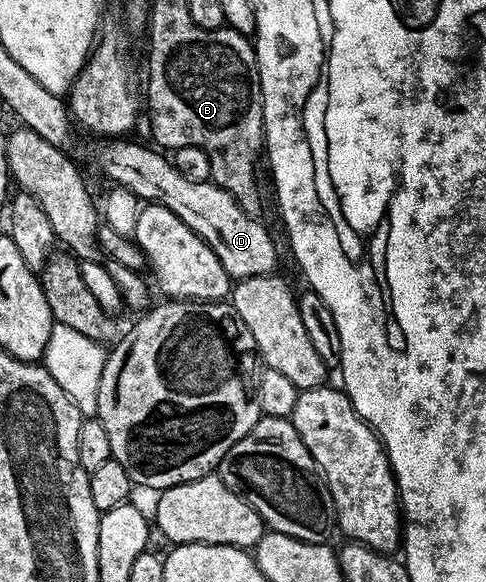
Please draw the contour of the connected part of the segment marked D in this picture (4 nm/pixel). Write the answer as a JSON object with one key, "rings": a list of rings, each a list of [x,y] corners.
{"rings":[[[132,139],[102,143],[96,153],[96,165],[112,180],[110,182],[128,189],[141,202],[164,205],[174,211],[174,215],[178,215],[178,219],[182,219],[182,223],[186,223],[186,227],[195,231],[212,248],[214,255],[218,255],[229,278],[277,272],[276,241],[260,217],[246,215],[246,211],[238,207],[234,195],[218,187],[215,181],[194,183],[176,170],[175,164],[169,158],[167,161],[164,158],[167,156],[151,144],[139,145],[128,140]]]}

